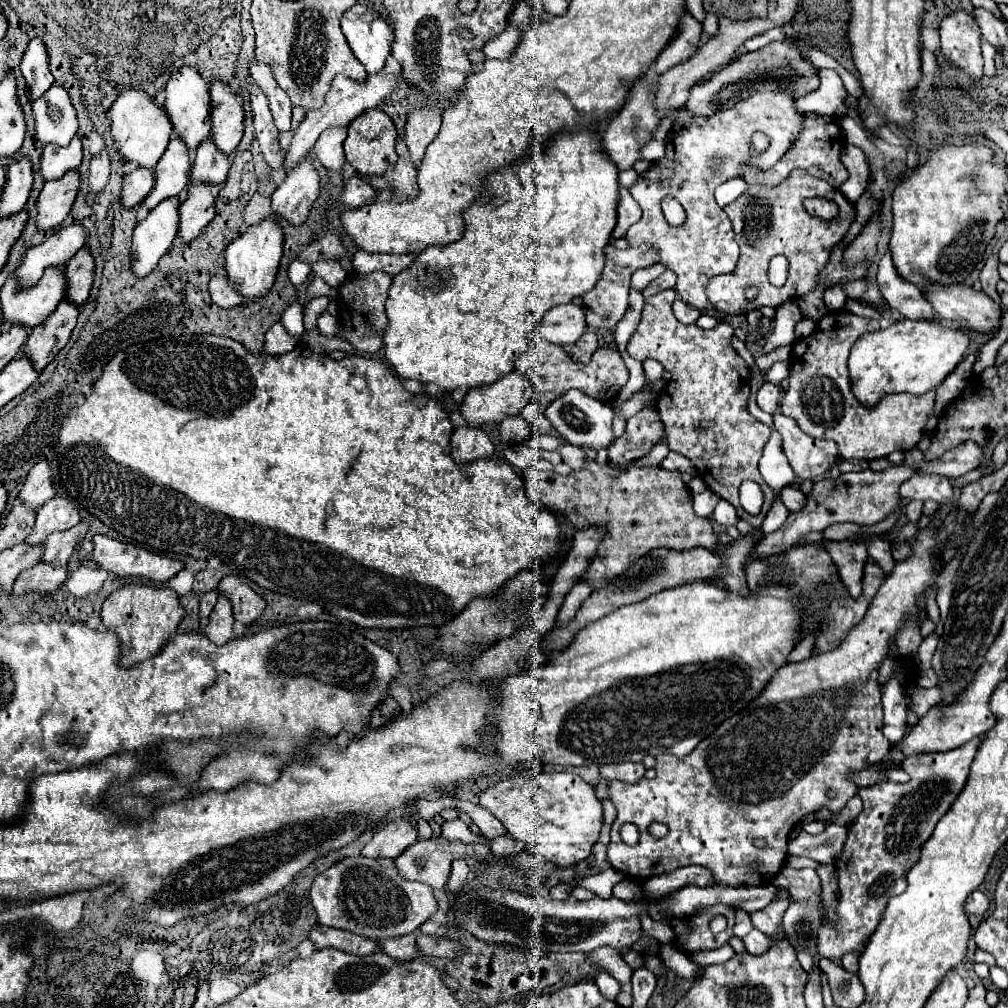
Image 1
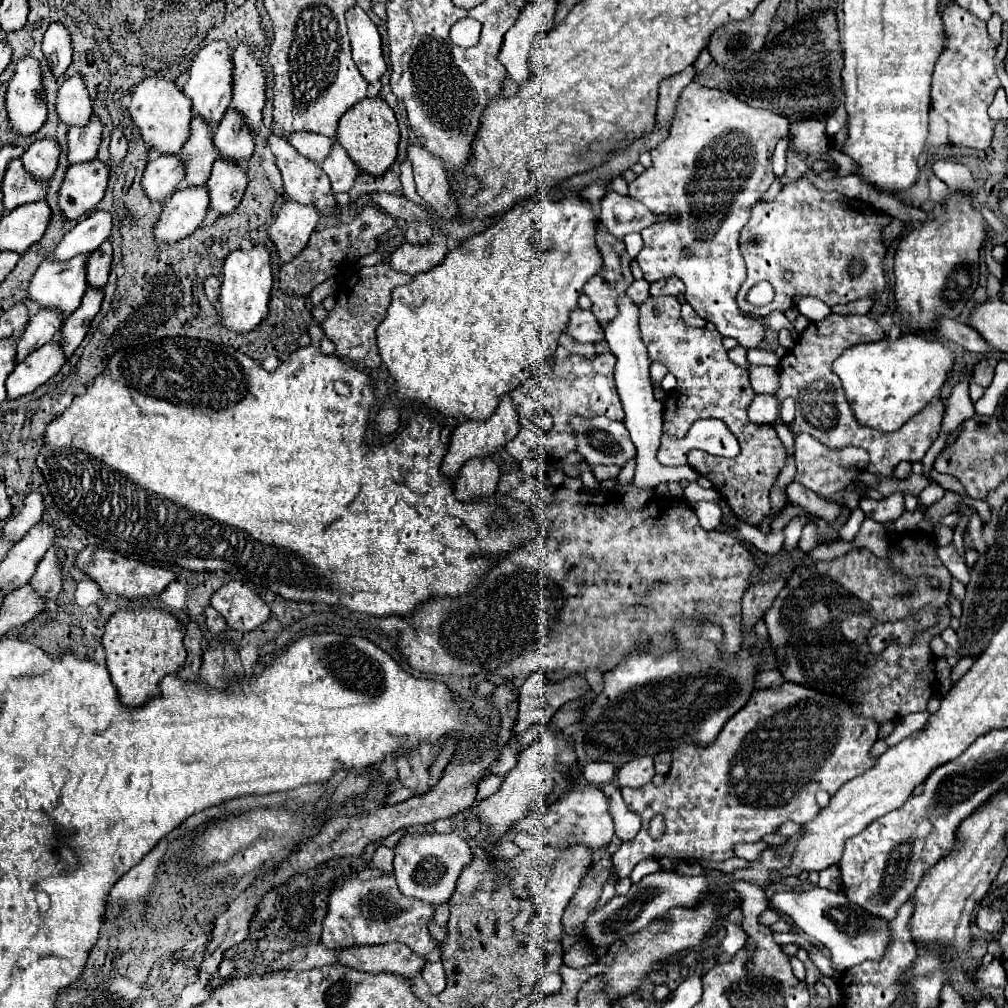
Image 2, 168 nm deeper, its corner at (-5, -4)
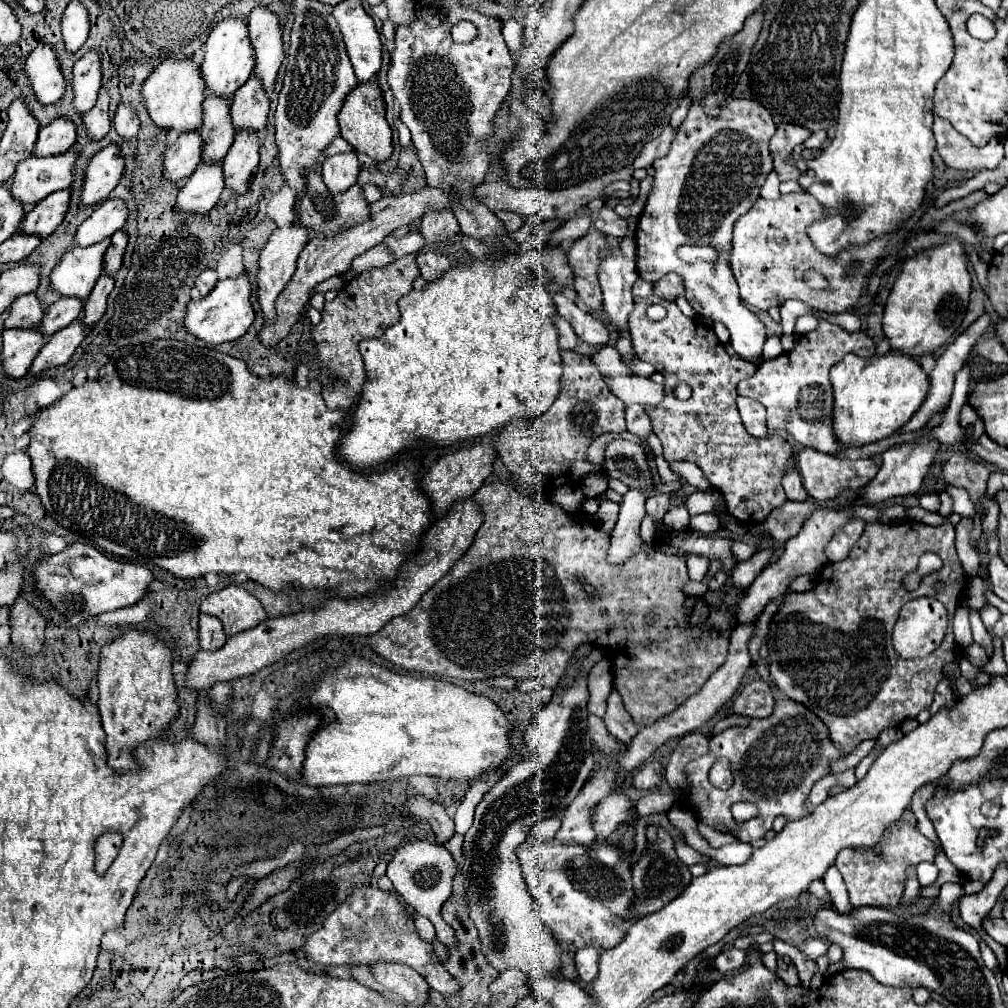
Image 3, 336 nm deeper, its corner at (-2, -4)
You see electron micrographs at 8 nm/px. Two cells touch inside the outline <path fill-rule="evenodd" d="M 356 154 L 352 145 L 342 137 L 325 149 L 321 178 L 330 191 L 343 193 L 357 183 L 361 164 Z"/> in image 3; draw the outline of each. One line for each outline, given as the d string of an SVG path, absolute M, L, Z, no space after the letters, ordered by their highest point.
M339 137L335 139L324 151L324 156L334 156L336 154L345 152L355 152L351 144L348 144L344 138Z
M345 152L325 158L321 178L330 191L343 193L357 183L361 164L356 154Z

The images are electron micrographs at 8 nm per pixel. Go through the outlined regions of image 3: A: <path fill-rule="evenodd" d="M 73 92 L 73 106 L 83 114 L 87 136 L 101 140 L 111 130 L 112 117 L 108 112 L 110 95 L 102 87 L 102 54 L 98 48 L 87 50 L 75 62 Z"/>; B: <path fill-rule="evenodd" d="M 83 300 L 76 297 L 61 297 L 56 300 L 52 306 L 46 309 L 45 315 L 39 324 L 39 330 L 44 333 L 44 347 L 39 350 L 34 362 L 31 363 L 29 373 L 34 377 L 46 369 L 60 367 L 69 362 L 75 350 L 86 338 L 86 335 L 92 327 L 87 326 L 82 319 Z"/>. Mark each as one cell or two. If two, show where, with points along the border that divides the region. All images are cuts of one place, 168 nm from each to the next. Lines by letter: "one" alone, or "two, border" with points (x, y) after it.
A: two, border (101, 86), (98, 90), (95, 104), (83, 115)
B: two, border (81, 317), (79, 316), (58, 329), (47, 341)

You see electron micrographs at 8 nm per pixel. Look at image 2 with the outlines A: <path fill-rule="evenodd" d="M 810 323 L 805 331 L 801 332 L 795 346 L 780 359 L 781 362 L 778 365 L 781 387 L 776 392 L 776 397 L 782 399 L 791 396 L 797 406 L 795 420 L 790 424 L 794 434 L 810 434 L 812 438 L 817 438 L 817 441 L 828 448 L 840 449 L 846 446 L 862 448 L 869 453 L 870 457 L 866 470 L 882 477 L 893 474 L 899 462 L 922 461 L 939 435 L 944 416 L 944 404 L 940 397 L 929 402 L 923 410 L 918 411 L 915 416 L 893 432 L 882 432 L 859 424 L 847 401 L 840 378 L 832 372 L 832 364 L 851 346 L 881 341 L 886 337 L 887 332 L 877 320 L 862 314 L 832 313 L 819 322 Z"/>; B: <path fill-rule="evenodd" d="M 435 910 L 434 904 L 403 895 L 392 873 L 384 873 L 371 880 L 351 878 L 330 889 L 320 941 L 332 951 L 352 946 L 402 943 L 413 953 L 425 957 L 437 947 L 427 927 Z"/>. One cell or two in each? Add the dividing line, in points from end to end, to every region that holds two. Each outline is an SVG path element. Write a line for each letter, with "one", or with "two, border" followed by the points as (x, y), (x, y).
A: one
B: one

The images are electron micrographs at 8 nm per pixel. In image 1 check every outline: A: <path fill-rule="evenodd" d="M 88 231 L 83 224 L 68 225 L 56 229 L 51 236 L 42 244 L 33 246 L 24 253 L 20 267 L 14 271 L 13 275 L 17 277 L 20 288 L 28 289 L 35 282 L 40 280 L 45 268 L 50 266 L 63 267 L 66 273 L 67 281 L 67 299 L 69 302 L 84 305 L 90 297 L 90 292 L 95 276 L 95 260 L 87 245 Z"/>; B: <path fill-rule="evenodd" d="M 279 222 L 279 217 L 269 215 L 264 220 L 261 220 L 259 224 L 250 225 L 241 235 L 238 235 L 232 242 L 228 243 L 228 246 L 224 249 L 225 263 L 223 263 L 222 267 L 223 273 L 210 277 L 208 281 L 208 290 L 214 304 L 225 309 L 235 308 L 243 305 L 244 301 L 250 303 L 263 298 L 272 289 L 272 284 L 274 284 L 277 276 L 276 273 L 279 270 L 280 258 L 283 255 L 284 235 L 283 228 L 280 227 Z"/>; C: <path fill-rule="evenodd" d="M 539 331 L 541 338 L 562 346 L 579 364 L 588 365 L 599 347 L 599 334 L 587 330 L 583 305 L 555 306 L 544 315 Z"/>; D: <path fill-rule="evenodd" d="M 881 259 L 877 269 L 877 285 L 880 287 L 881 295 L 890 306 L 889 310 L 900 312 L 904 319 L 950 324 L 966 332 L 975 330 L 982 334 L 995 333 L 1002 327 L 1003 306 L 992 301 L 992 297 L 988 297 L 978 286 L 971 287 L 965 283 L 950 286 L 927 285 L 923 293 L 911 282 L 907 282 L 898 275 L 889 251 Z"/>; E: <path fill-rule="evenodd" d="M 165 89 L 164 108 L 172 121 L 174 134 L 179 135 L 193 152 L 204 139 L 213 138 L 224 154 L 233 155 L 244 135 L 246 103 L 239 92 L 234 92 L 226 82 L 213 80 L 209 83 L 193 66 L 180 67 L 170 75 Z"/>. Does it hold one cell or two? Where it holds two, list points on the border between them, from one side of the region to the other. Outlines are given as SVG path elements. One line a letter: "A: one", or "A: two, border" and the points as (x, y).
A: two, border (86, 245), (74, 255), (64, 267)
B: two, border (223, 273), (227, 282), (244, 300)
C: two, border (587, 331), (575, 341), (561, 345)
D: two, border (925, 293), (924, 296), (944, 322)
E: two, border (209, 83), (210, 110), (211, 136)

